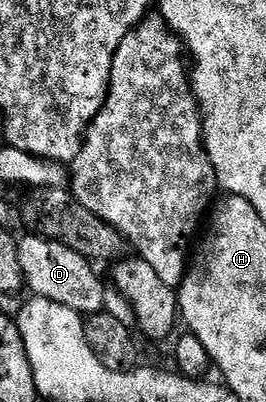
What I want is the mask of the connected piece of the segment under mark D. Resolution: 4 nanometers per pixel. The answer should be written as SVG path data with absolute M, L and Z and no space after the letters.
M38 235L30 236L18 242L26 288L31 288L30 292L36 297L53 299L53 303L61 303L81 315L104 312L109 289L95 274L96 266L61 243Z

